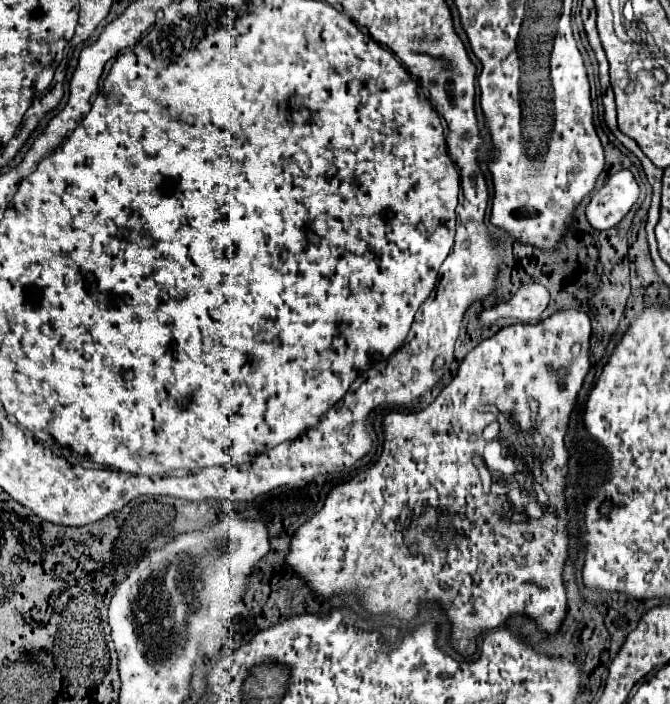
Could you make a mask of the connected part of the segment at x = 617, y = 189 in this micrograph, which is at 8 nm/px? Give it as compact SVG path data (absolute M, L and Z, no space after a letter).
M618 170L612 174L606 184L592 196L586 206L586 218L596 230L614 228L636 204L638 200L638 184L630 170Z

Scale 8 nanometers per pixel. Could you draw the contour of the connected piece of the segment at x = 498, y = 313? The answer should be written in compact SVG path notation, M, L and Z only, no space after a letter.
M526 284L508 302L502 302L498 306L484 310L478 316L478 320L482 326L490 326L500 318L518 318L522 322L538 320L540 314L546 310L548 300L550 300L550 294L542 284Z

